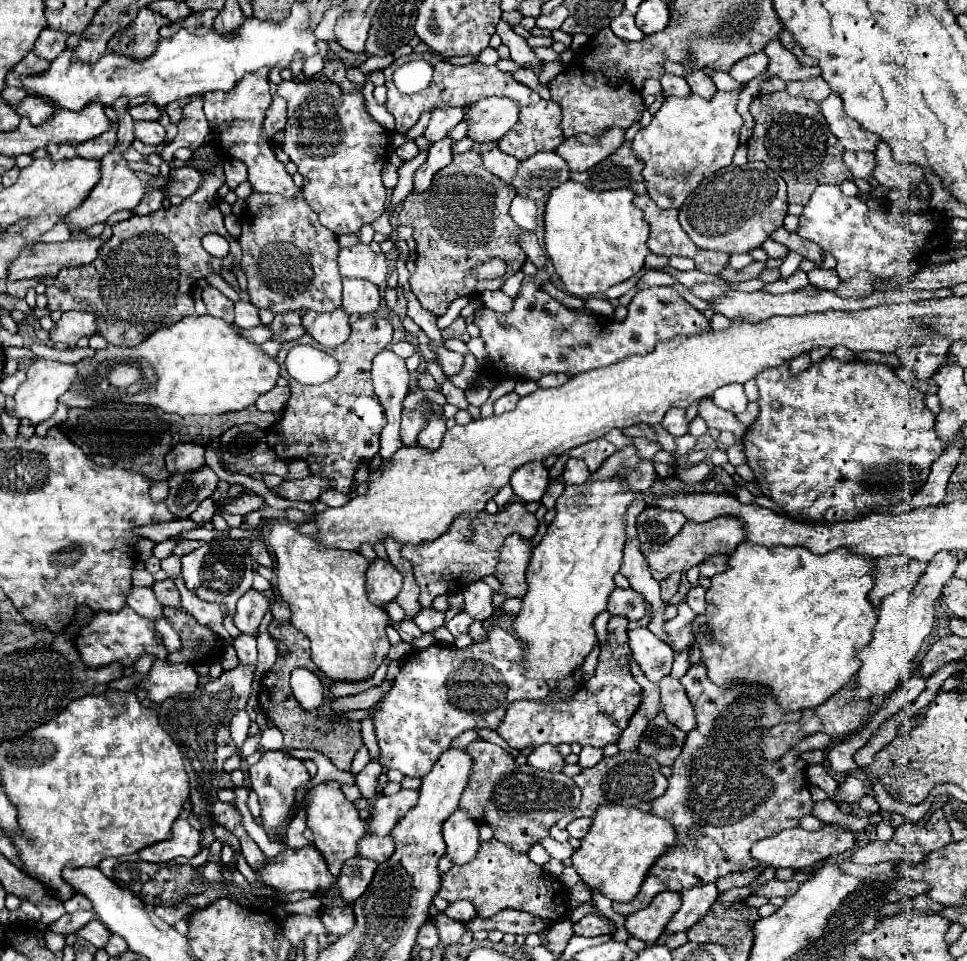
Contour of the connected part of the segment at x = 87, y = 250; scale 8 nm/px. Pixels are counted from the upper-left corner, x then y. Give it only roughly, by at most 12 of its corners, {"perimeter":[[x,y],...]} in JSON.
{"perimeter":[[102,236],[36,244],[8,280],[56,276],[96,260]]}

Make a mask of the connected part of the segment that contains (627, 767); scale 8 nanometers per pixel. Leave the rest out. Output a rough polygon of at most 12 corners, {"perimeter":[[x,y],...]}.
{"perimeter":[[638,750],[602,758],[572,780],[576,810],[556,826],[602,804],[638,806],[660,798],[668,780]]}

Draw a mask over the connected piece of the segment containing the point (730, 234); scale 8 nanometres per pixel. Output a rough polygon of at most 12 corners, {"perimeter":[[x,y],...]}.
{"perimeter":[[764,162],[706,176],[680,208],[698,248],[746,254],[786,216]]}

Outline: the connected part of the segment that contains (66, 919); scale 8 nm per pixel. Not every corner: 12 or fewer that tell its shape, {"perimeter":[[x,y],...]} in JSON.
{"perimeter":[[94,912],[64,914],[50,924],[56,934],[74,934],[94,918]]}

